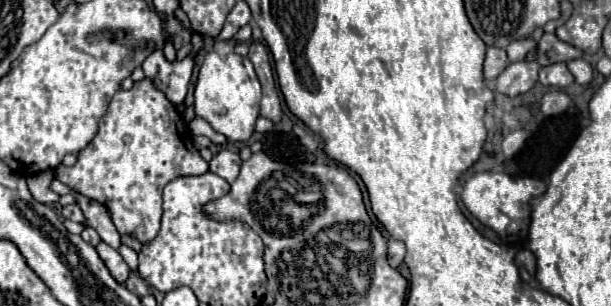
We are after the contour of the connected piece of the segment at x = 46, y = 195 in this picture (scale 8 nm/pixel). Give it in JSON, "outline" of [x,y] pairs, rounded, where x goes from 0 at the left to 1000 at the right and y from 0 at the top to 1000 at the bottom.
{"outline":[[[74,556],[74,562],[64,562],[64,569],[44,582],[47,621],[51,621],[51,634],[54,634],[57,654],[64,654],[64,660],[93,660],[97,654],[97,634],[90,634],[80,614],[83,582],[87,582],[83,556]]]}

